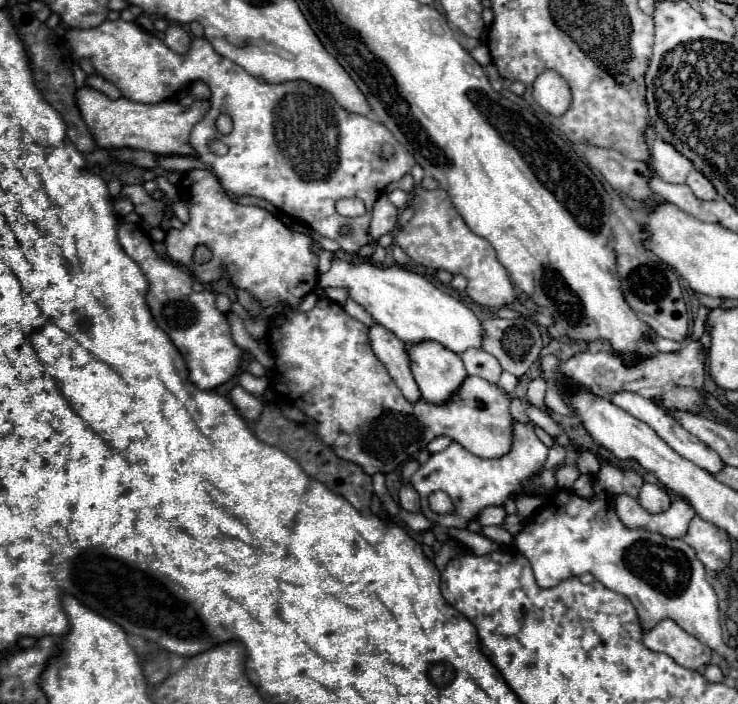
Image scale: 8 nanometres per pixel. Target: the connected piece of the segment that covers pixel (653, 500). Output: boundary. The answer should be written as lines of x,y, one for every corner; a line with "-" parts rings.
644,482
642,488
640,488
640,494
638,494
638,502
652,514
658,514
658,512
664,512
668,510
670,506
670,494
666,488
658,486
658,484
648,484

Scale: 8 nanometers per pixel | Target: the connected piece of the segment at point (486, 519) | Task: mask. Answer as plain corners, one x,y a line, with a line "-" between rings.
490,506
490,508
484,508
478,522
482,526
502,526
504,524
504,518
506,518
506,510
500,508
500,506

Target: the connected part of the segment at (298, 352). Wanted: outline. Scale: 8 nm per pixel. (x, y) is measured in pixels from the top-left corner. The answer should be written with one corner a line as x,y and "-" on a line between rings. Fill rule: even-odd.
316,302
316,308
310,312
284,312
270,320
268,326
268,344
272,348
272,356
276,360
276,368
272,374
272,384
278,392
286,394
294,406
298,406
304,414
312,416
318,426
310,426
332,450
350,462
360,464
368,474
388,474
406,460
414,458
418,450
426,448
426,444
436,436
450,436
458,444
462,444
468,452
480,458
502,458
512,448
512,432
514,418
510,414
510,396
498,386
484,382
482,378
468,376
462,386
456,390
452,400
446,406
428,404
424,398
416,404
408,402
400,388
390,378
388,370
374,356
368,326
354,320
340,308
336,302
-
340,436
358,438
356,442
336,442

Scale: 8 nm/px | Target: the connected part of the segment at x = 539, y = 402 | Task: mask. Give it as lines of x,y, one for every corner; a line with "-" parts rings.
538,378
538,380
532,380
529,383
529,389
526,393
526,398
530,404
534,404
534,406
538,406
538,408
542,408
542,410
546,410
546,404
544,404
544,394
546,394
546,382
542,380
542,378

